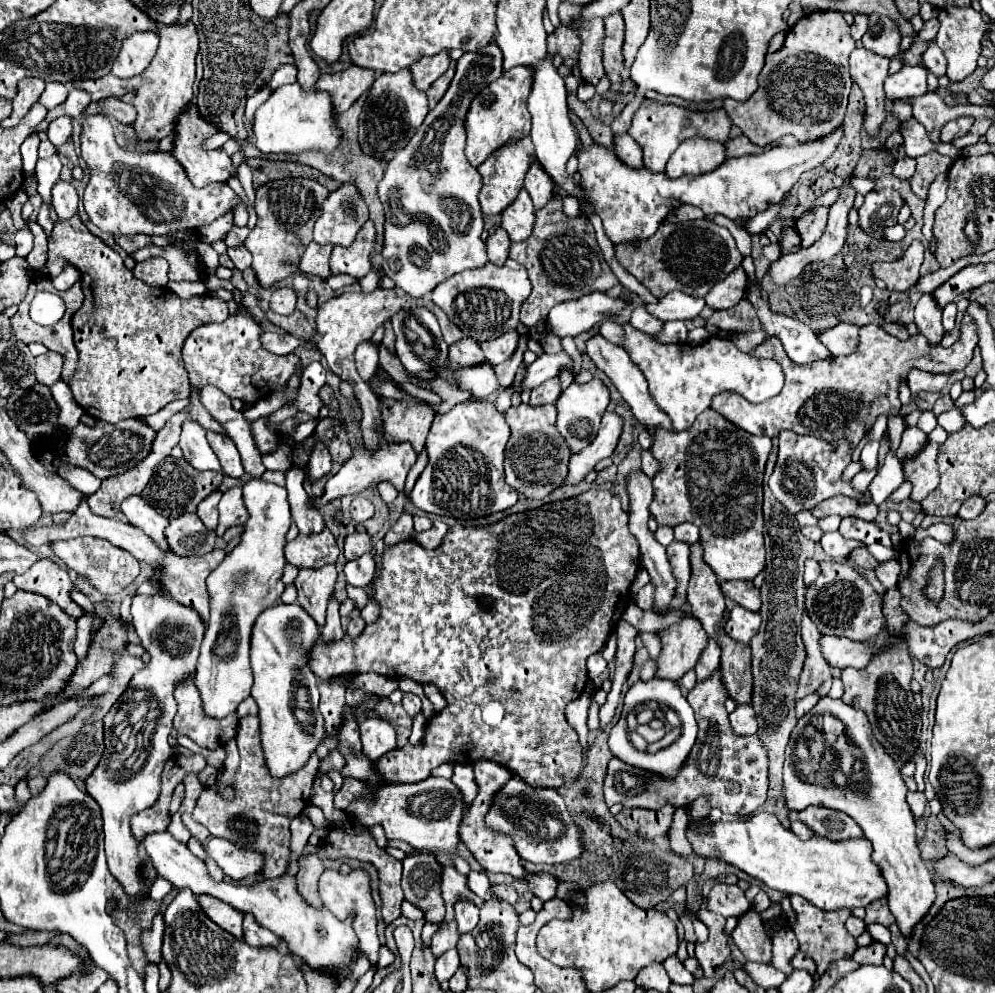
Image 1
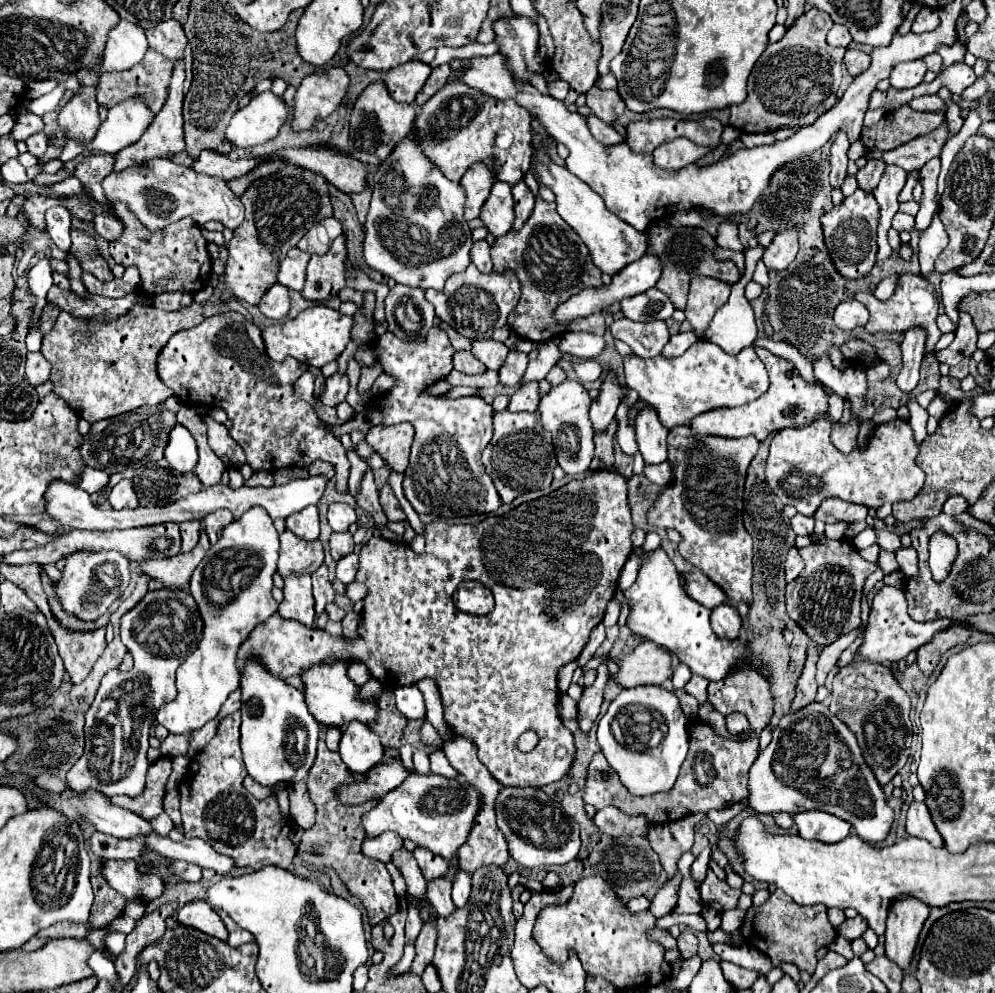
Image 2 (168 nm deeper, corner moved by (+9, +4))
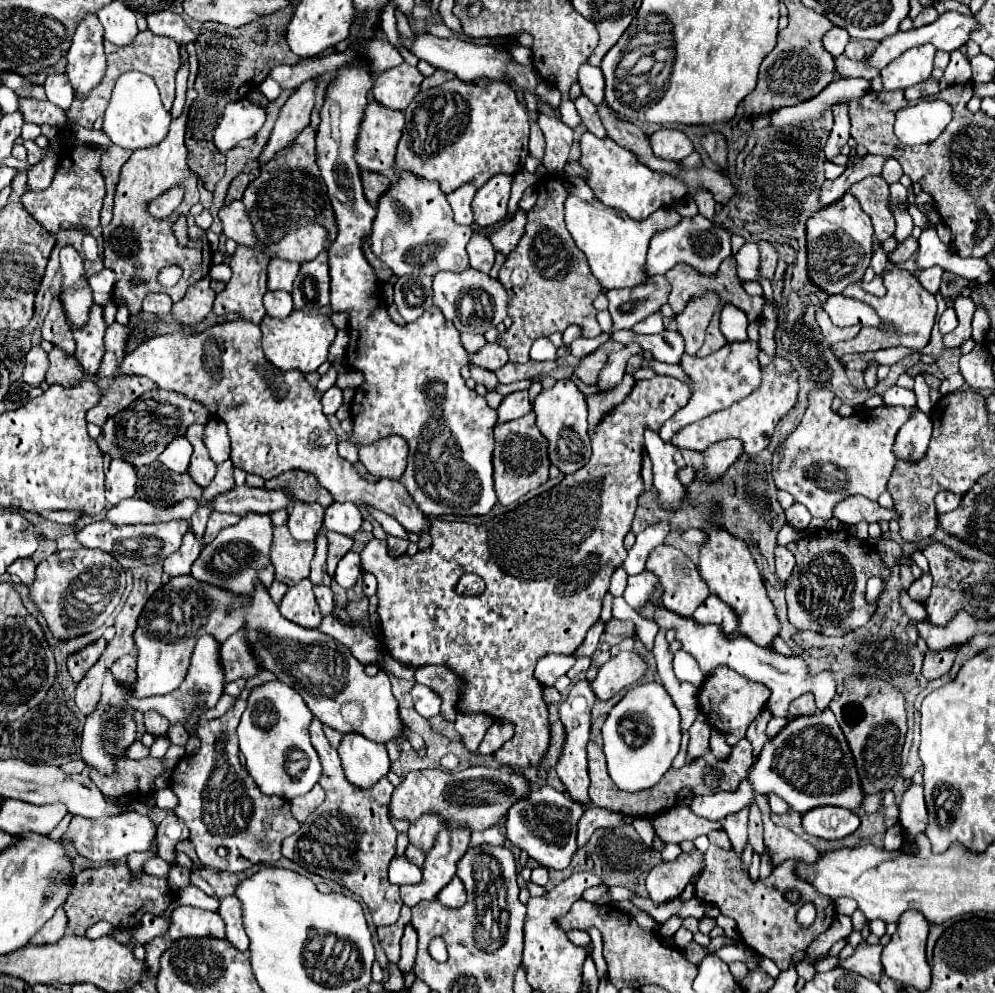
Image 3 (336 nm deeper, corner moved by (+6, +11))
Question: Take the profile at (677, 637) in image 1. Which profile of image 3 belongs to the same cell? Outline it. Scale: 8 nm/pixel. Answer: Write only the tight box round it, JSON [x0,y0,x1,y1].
[592,651,648,699]

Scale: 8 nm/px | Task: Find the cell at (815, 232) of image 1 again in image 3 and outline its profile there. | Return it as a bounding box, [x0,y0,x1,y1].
[758,241,778,279]

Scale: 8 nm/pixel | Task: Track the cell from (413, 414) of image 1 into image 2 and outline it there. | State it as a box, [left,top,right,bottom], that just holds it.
[367,422,413,472]

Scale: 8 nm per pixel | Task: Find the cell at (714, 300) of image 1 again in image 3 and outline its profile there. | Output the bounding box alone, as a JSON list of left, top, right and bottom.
[676,291,720,355]

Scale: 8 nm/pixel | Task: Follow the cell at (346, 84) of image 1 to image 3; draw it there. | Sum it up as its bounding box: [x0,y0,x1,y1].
[260,79,316,163]

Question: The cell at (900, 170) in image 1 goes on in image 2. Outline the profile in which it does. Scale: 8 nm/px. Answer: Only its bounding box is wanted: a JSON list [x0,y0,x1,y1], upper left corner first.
[873,166,907,264]

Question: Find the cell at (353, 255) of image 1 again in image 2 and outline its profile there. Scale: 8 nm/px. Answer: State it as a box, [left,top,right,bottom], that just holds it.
[301,236,345,302]

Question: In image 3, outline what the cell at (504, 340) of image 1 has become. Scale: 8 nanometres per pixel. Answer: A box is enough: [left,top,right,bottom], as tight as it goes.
[470,343,508,371]

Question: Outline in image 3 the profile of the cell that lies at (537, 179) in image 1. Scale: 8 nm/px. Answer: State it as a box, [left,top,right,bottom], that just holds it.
[490,207,526,255]

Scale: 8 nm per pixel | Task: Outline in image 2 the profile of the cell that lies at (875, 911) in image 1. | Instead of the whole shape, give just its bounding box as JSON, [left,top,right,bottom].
[837,916,867,942]

